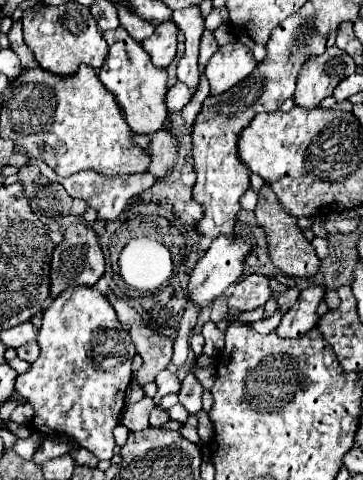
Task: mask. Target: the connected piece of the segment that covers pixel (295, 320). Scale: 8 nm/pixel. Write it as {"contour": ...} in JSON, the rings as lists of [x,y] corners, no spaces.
{"contour":[[[323,283],[319,285],[309,285],[299,293],[299,299],[291,311],[285,313],[281,319],[279,327],[275,329],[279,337],[301,337],[305,335],[311,327],[317,325],[319,315],[317,315],[317,305],[321,303],[327,287]]]}

